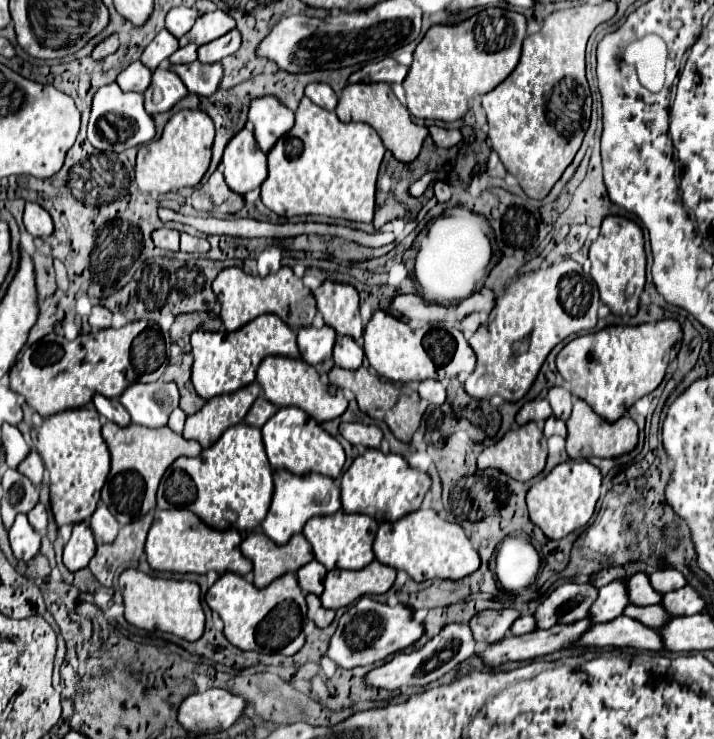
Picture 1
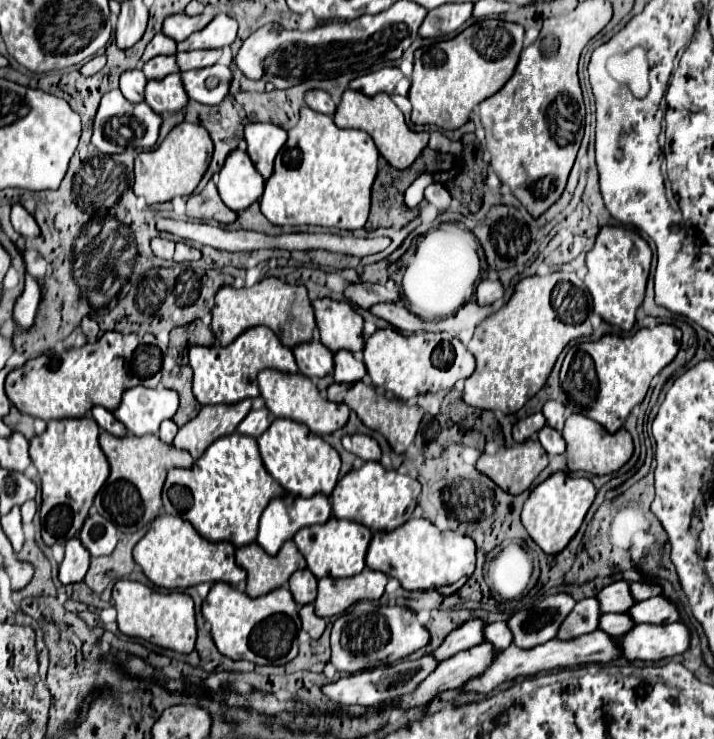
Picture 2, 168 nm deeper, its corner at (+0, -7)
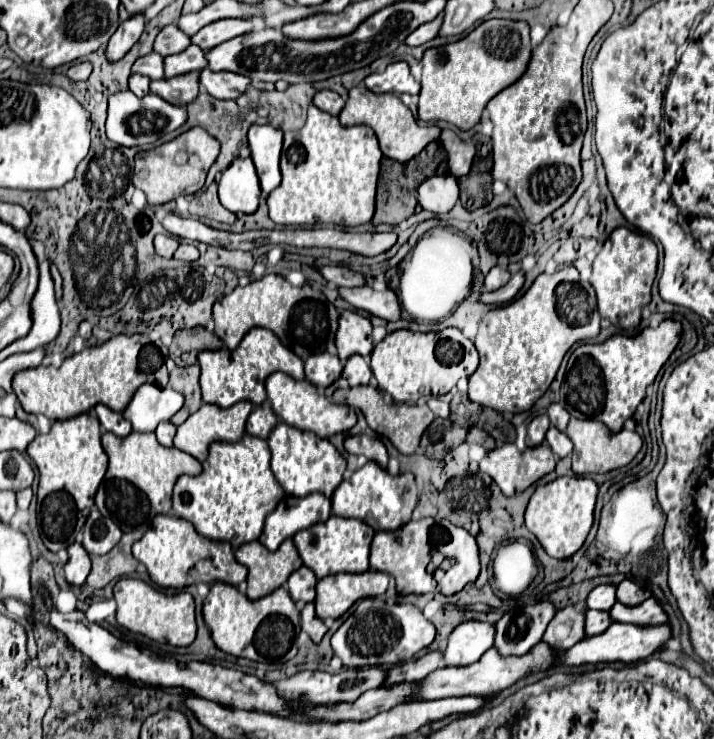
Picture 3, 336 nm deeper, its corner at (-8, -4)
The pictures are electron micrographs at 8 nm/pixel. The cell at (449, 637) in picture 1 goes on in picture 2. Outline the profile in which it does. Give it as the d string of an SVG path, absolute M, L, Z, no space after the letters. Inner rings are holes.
M423 655L417 661L405 659L405 661L399 661L399 663L393 663L393 665L365 669L365 671L359 671L355 675L349 675L345 679L339 679L331 685L325 685L323 693L329 699L333 699L341 705L363 705L363 707L379 705L383 701L395 701L395 699L401 699L407 693L413 693L435 671L437 665L439 665L439 661L433 655Z

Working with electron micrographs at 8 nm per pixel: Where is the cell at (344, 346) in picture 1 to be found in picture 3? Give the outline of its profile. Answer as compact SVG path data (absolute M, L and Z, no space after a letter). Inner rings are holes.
M359 354L351 356L343 368L343 378L347 380L349 386L361 386L361 384L369 384L371 380L371 368L367 364L367 360Z

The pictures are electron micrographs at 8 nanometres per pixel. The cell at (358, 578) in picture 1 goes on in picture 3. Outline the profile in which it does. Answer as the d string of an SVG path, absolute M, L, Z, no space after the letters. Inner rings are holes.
M367 570L363 574L333 574L317 582L315 612L321 620L339 618L357 600L375 598L385 594L389 576L377 570Z

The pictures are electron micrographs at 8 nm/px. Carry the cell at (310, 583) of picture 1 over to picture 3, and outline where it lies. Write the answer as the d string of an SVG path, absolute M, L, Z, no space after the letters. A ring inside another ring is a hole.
M301 566L299 570L295 570L289 576L289 580L287 580L285 586L287 586L293 602L307 604L307 602L315 600L315 584L317 584L315 574L307 566Z

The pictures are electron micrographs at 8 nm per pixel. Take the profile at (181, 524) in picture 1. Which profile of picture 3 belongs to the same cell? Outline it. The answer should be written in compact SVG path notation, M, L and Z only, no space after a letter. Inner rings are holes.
M173 514L155 516L153 526L143 534L141 540L133 544L133 556L141 564L145 564L149 578L161 588L185 588L193 582L211 582L207 578L207 572L211 572L209 576L213 576L213 582L219 580L233 586L241 584L247 578L247 568L235 562L233 548L227 542L213 542L209 538L203 538L193 526L189 526L187 520ZM191 570L197 572L197 576L191 576Z

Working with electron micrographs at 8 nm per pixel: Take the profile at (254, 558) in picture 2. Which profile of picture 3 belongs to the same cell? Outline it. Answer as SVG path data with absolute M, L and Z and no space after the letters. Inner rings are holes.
M291 538L271 552L261 542L247 542L237 552L235 558L239 564L247 566L247 598L259 600L265 594L271 594L287 582L291 572L303 566L297 548Z

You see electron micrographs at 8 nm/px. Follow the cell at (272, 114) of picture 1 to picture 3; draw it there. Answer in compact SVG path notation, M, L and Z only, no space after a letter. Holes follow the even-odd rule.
M251 126L249 130L249 148L251 160L257 168L259 184L265 194L273 192L281 182L279 156L281 156L283 132L273 126Z

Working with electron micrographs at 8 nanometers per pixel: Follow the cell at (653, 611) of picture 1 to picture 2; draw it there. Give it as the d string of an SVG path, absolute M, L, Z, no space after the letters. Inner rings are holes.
M605 613L603 621L599 621L599 629L611 633L613 637L623 637L625 633L629 633L635 627L635 621L631 621L629 613Z

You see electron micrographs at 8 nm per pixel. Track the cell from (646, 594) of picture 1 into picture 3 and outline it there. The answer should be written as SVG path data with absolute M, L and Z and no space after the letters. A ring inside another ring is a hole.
M605 584L605 586L597 586L589 592L587 596L587 608L593 610L609 610L609 606L615 604L615 586L613 584Z

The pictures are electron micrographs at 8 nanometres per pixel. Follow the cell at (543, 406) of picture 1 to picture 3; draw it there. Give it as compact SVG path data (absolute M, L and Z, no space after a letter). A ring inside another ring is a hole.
M537 416L535 420L531 420L531 424L527 426L527 446L535 448L535 446L543 444L547 430L549 430L549 418L547 416Z

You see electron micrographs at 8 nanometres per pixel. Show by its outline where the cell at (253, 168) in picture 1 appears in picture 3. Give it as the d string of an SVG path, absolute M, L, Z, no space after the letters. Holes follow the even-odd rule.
M237 158L221 176L219 200L233 214L253 214L259 206L259 180L251 158Z

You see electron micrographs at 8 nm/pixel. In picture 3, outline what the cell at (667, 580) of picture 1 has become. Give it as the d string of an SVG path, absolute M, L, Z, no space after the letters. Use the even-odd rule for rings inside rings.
M623 580L623 582L617 584L615 596L617 596L617 602L621 602L621 604L625 604L625 606L637 606L637 604L641 604L643 600L649 598L649 592L643 590L643 588L639 588L639 586L637 586L635 582L631 582L631 580Z

